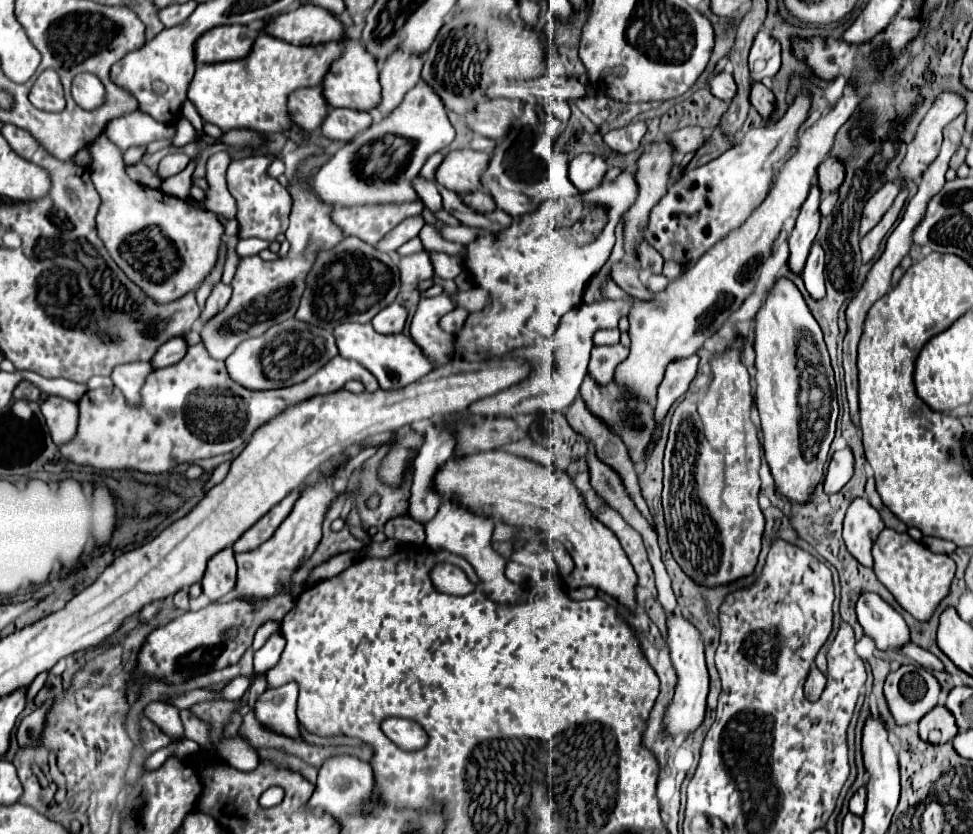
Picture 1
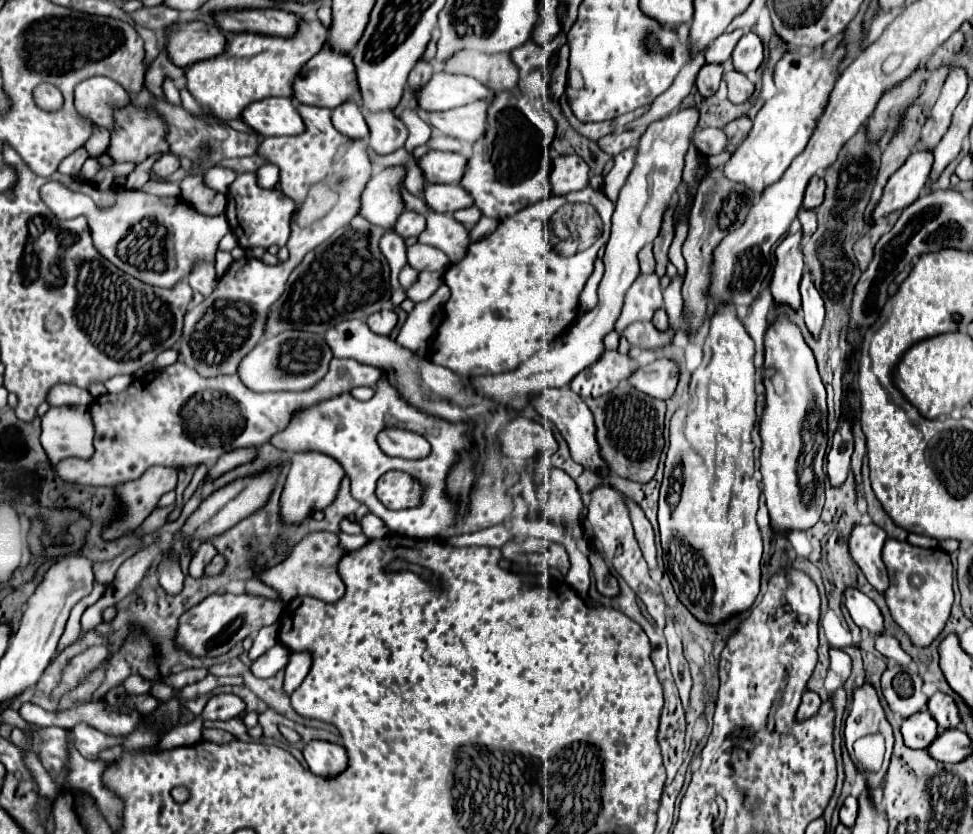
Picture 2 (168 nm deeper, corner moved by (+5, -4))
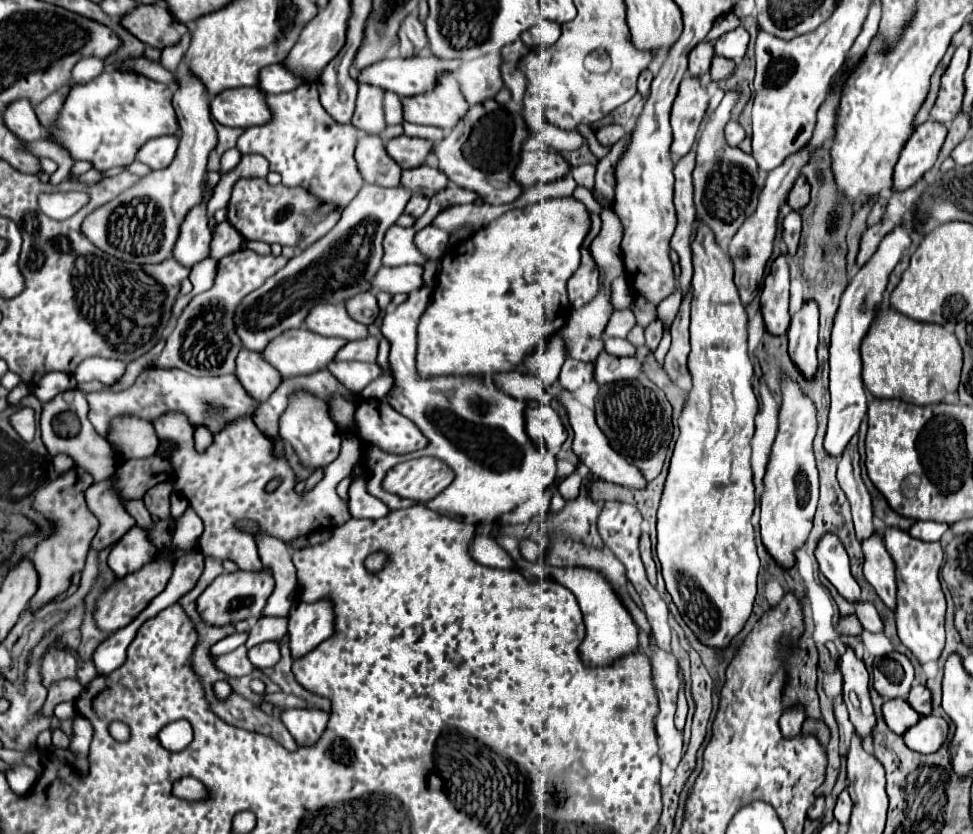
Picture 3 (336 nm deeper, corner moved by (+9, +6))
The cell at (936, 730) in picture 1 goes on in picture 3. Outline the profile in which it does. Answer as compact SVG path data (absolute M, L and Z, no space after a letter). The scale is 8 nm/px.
M897 698L897 700L887 700L883 702L883 718L885 724L895 732L895 734L903 734L905 730L909 730L917 720L919 714L913 712L913 708L909 706L907 700Z

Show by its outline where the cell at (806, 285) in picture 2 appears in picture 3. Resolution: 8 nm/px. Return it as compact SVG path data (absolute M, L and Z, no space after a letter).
M807 302L791 320L787 332L789 356L807 382L811 382L817 372L817 330L819 330L817 304Z

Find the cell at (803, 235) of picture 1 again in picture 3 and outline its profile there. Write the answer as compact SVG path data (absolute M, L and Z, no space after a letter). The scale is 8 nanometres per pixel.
M779 256L769 276L765 278L761 292L761 314L765 330L773 336L781 336L789 328L789 266L787 256Z

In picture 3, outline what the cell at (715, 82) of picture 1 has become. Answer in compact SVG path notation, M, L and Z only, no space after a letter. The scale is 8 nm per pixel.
M699 42L691 52L689 52L689 72L693 76L701 76L709 70L711 58L713 58L713 44L711 42Z

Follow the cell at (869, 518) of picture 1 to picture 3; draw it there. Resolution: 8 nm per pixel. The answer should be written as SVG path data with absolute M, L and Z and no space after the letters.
M879 534L871 536L863 544L865 552L865 578L875 588L879 598L889 610L895 610L897 606L897 582L895 582L895 562L889 556L889 552L883 546L883 540Z

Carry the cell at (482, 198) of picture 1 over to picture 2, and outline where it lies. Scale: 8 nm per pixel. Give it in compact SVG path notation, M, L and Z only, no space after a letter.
M427 184L423 196L433 212L453 214L461 208L473 206L473 198L461 188L461 184Z

